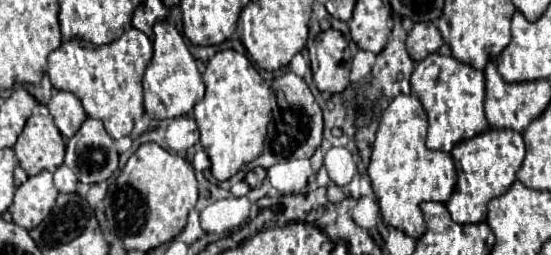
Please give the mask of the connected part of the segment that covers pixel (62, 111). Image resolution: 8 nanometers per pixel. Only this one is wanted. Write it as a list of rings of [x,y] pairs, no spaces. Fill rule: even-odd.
[[[58,92],[56,96],[52,96],[52,100],[48,102],[48,110],[50,110],[58,130],[66,138],[72,138],[72,134],[76,134],[76,130],[86,120],[82,102],[72,92]]]

